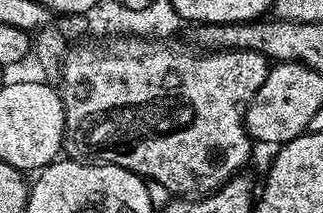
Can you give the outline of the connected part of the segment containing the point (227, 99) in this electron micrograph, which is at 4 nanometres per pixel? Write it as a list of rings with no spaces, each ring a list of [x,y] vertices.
[[[112,37],[107,47],[104,48],[104,44],[99,40],[83,40],[78,44],[72,45],[70,49],[66,51],[62,59],[62,83],[61,93],[63,95],[63,107],[65,108],[65,132],[63,133],[63,148],[62,153],[66,155],[68,159],[75,160],[79,159],[92,164],[106,164],[108,166],[120,166],[125,168],[129,172],[138,174],[140,178],[144,180],[150,180],[156,182],[159,186],[164,186],[165,189],[171,193],[171,196],[202,196],[205,194],[212,194],[213,191],[219,190],[229,179],[235,177],[236,174],[240,173],[244,169],[243,165],[251,158],[251,146],[253,147],[253,139],[247,132],[247,106],[253,100],[253,96],[257,96],[257,88],[261,88],[261,84],[265,84],[265,76],[269,69],[269,59],[264,54],[258,54],[252,50],[216,50],[214,52],[203,52],[200,53],[200,58],[194,58],[191,54],[182,54],[179,50],[174,50],[170,45],[172,44],[167,40],[144,40],[140,37]]]

